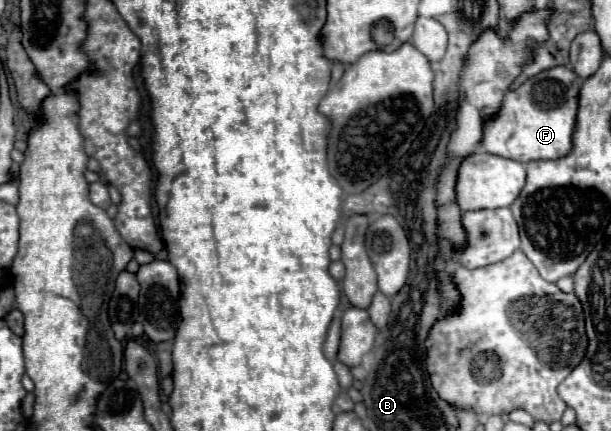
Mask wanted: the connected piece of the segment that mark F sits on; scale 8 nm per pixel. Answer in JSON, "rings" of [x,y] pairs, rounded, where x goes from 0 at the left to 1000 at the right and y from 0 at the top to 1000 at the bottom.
{"rings":[[[905,155],[863,183],[849,206],[827,220],[817,271],[794,285],[791,341],[807,360],[853,378],[931,360],[938,346],[948,211],[951,183],[928,155]]]}

